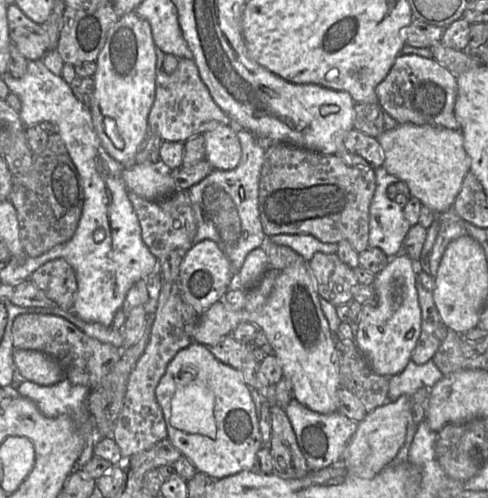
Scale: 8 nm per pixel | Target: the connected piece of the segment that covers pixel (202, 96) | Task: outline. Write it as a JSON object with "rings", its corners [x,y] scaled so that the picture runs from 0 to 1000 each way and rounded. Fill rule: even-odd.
{"rings":[[[367,118],[363,137],[350,149],[336,141],[320,147],[320,191],[303,249],[305,263],[322,269],[334,283],[379,287],[402,271],[418,269],[451,251],[471,251],[473,245],[473,237],[436,201],[395,118]]]}

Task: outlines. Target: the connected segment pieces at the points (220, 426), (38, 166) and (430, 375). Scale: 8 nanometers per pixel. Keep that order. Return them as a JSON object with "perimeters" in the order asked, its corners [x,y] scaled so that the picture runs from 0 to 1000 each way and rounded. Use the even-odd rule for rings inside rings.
{"perimeters":[[[[393,687],[385,697],[369,703],[346,727],[320,777],[318,795],[334,827],[342,880],[373,914],[395,930],[404,946],[447,964],[500,944],[520,944],[525,912],[541,894],[512,781],[494,749],[443,721],[424,695]],[[383,741],[398,741],[408,761],[439,791],[439,837],[445,859],[439,882],[410,871],[385,871],[350,851],[350,805],[361,779],[391,771],[393,765],[379,763],[375,747]]],[[[119,267],[100,269],[94,297],[80,311],[68,309],[66,331],[51,349],[25,351],[18,402],[33,420],[41,482],[57,516],[78,516],[150,476],[170,424],[172,380]]],[[[885,721],[865,733],[840,723],[822,749],[797,757],[793,805],[809,805],[828,791],[844,797],[857,781],[885,779],[908,757]]]]}

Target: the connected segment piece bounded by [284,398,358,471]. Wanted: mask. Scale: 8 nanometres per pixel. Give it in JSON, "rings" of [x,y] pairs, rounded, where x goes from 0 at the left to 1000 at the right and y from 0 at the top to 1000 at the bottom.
{"rings":[[[605,799],[596,803],[582,823],[596,847],[609,890],[635,946],[652,946],[699,928],[705,904],[732,863],[732,847],[693,825],[676,831],[645,827]]]}

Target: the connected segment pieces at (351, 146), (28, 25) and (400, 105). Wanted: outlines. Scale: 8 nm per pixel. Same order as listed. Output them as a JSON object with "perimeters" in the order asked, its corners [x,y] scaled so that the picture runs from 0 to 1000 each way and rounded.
{"perimeters":[[[[723,257],[707,275],[699,297],[689,307],[709,329],[721,335],[785,333],[785,299],[773,277]]],[[[31,8],[14,12],[23,84],[57,122],[84,120],[100,102],[100,74],[80,48],[59,38]]],[[[818,108],[793,153],[773,171],[781,217],[816,247],[887,251],[943,263],[930,227],[936,195],[934,155],[889,116]]]]}

